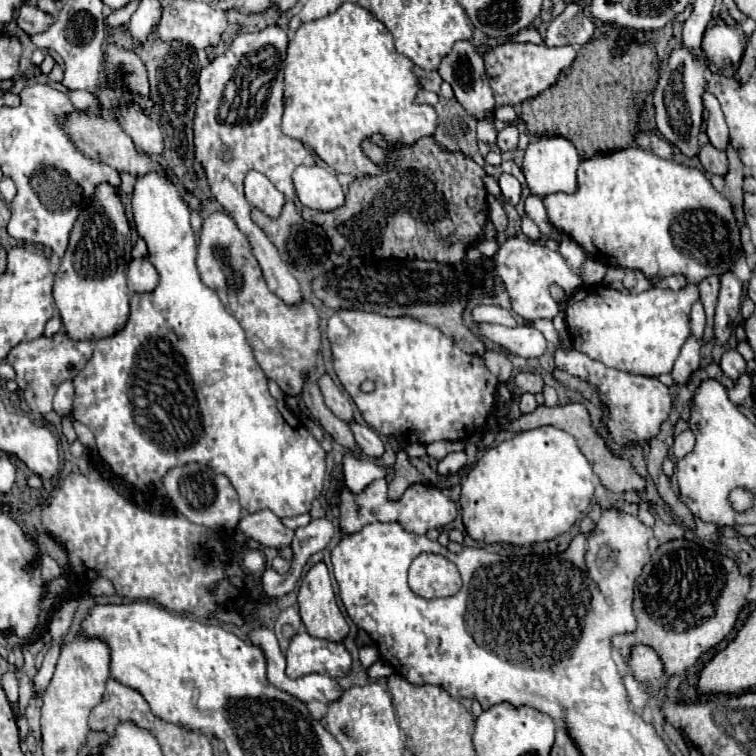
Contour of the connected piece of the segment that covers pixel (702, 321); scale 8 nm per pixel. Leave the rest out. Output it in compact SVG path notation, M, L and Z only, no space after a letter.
M696 302L692 306L692 314L690 314L690 330L694 336L698 336L698 340L702 338L706 327L706 314L702 302Z

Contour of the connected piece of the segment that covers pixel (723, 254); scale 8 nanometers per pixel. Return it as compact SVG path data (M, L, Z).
M640 146L582 160L578 168L578 190L574 194L546 196L544 206L550 222L576 240L592 258L606 266L640 270L650 282L682 274L688 282L698 284L698 280L704 280L706 276L722 276L722 272L728 272L742 252L732 206L714 190L706 174L698 168L658 158Z

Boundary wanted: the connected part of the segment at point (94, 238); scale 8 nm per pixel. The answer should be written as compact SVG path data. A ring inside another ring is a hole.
M100 184L96 198L82 210L74 224L68 250L54 274L52 286L62 326L74 336L74 340L100 340L114 336L114 332L126 324L130 314L126 286L126 268L132 260L130 250L130 226L118 192L110 184Z

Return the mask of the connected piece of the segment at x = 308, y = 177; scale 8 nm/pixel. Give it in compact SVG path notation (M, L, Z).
M298 166L292 180L302 206L330 212L344 204L344 192L338 178L324 166Z

